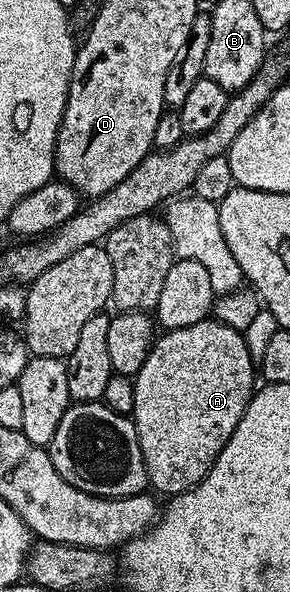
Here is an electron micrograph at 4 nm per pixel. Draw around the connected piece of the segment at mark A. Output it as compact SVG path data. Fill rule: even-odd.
M213 317L198 318L195 325L165 331L162 336L162 339L160 336L154 342L133 379L135 409L131 418L139 437L139 449L143 453L149 478L148 486L154 487L154 492L162 491L165 497L172 497L190 491L213 468L213 462L219 457L223 445L227 445L231 433L235 433L235 425L239 425L255 394L255 362L248 352L244 334Z

